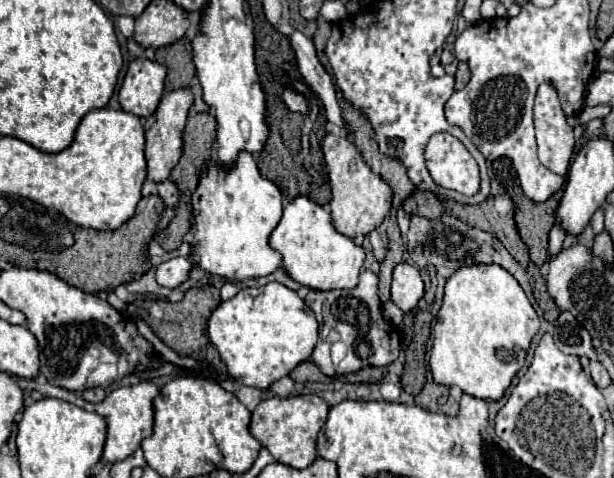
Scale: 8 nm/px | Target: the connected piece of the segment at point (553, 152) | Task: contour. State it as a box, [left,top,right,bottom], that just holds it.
[534,83,575,175]

